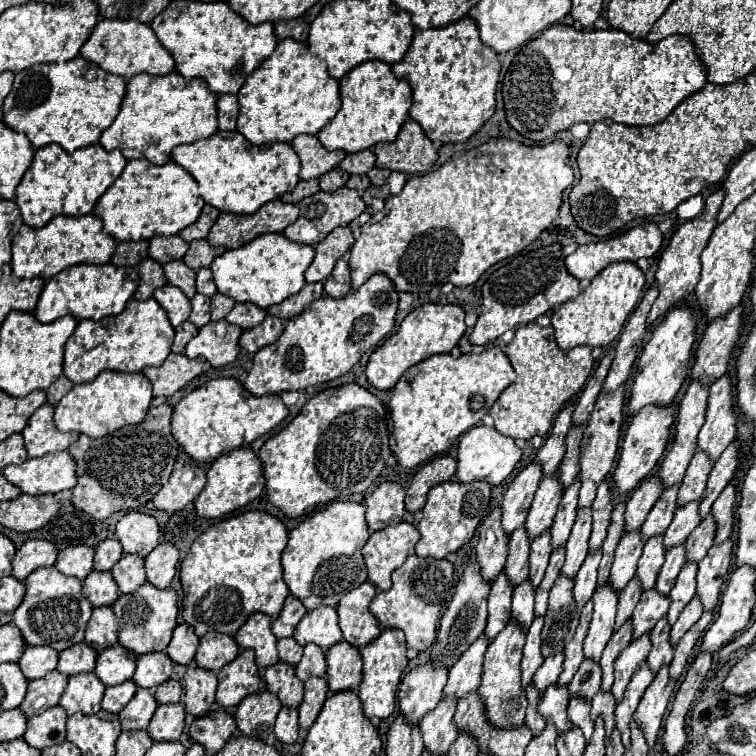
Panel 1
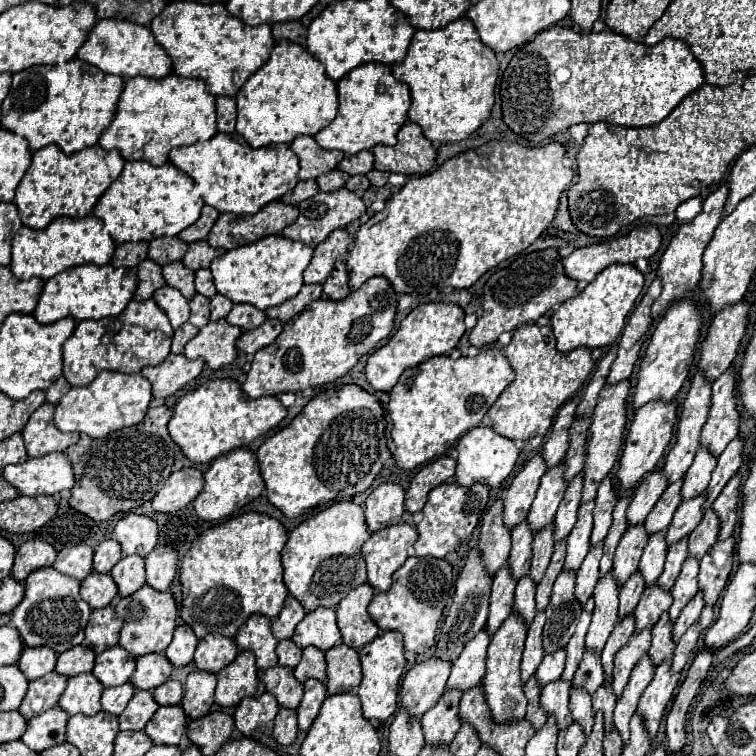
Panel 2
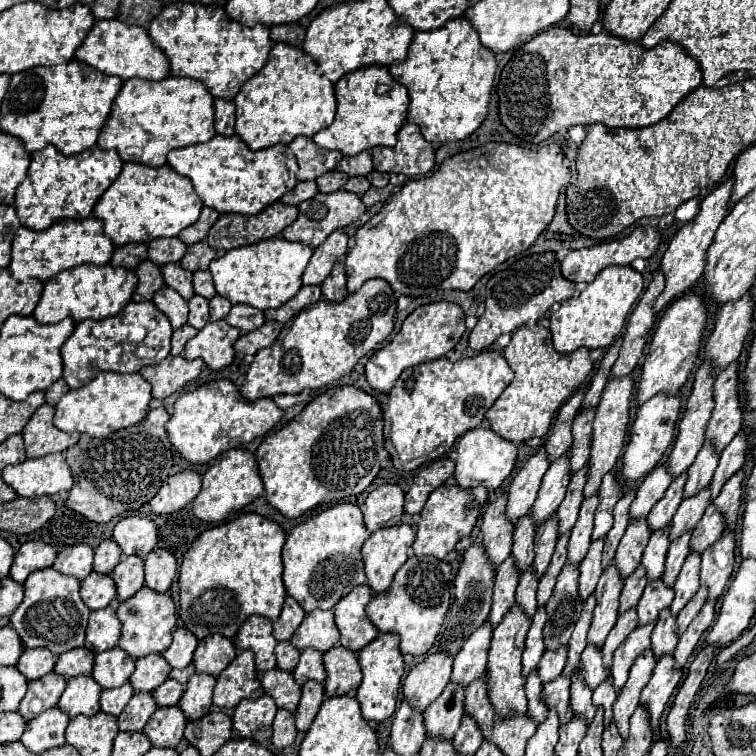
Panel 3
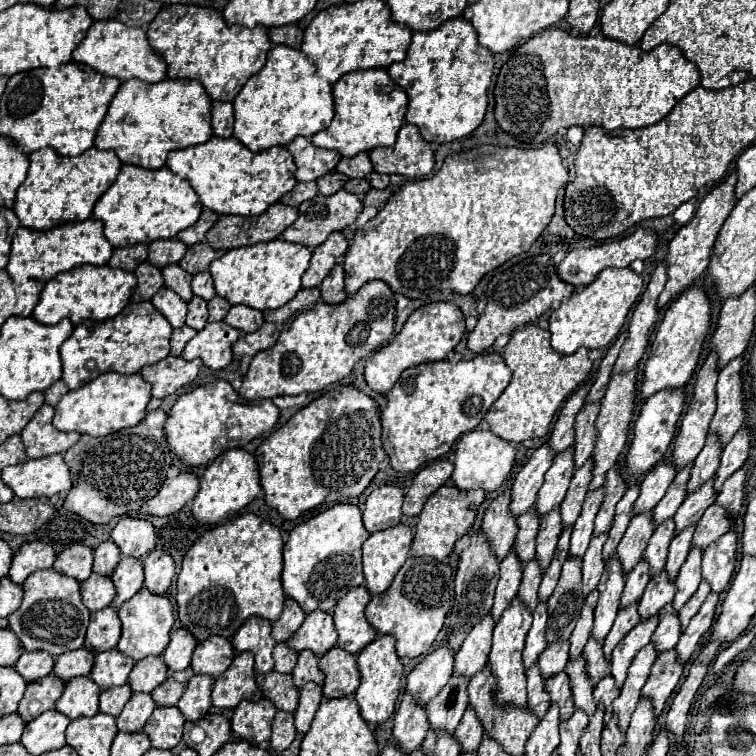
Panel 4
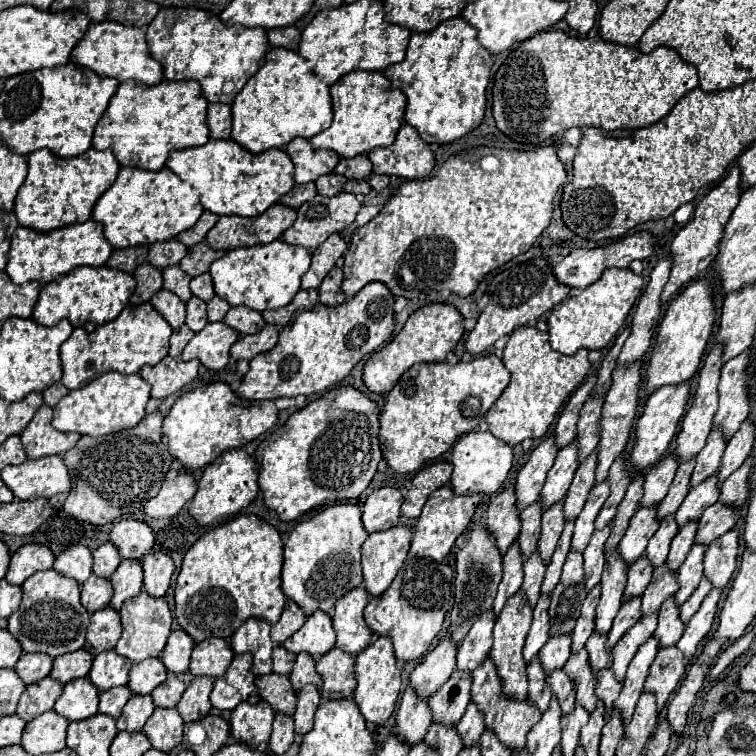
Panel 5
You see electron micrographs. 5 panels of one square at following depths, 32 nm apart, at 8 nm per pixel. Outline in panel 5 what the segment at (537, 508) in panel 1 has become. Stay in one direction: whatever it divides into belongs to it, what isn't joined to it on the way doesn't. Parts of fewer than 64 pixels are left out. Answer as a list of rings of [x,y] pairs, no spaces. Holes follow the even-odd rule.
[[[574,438],[574,442],[568,444],[568,448],[562,448],[562,450],[558,452],[554,466],[552,466],[550,472],[548,472],[546,484],[544,484],[542,494],[540,494],[544,510],[550,508],[554,502],[558,502],[560,498],[566,496],[578,464],[580,464],[580,462],[576,460],[576,438]]]

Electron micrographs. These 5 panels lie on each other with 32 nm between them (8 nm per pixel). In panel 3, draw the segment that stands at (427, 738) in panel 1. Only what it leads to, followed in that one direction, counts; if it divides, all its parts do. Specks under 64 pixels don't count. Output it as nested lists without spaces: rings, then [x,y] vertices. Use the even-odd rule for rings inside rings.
[[[448,682],[448,688],[424,710],[426,732],[434,738],[452,740],[464,712],[464,684]]]

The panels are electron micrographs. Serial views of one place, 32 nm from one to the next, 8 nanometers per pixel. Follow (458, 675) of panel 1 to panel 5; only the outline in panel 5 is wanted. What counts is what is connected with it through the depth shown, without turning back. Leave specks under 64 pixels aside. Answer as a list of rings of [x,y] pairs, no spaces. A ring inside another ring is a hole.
[[[490,608],[488,612],[484,612],[484,616],[480,616],[480,620],[476,620],[476,624],[472,624],[470,632],[464,636],[464,640],[458,648],[456,668],[472,672],[476,666],[480,666],[484,662],[484,658],[488,656],[488,652],[492,648],[494,620],[496,620],[496,616]]]

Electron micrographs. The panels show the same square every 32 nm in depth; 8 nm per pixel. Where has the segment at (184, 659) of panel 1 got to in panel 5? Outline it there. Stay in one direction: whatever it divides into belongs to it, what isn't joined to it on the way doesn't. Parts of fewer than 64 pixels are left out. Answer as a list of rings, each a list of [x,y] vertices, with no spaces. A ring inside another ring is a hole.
[[[176,630],[168,636],[168,642],[162,650],[162,662],[166,666],[168,672],[172,674],[180,674],[188,670],[190,664],[190,652],[194,648],[194,640],[184,632],[184,630]]]

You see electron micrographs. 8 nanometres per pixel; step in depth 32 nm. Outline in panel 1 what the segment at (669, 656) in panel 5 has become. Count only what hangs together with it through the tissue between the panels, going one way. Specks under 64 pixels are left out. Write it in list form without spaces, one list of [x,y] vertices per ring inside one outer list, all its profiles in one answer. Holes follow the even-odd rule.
[[[668,666],[660,668],[660,672],[656,672],[652,684],[646,688],[646,692],[640,698],[640,704],[636,708],[634,720],[640,724],[642,732],[646,734],[650,748],[654,748],[654,744],[656,744],[656,736],[662,726],[662,718],[664,718],[664,712],[666,712],[674,686],[676,686],[676,680],[672,680],[668,676]]]

